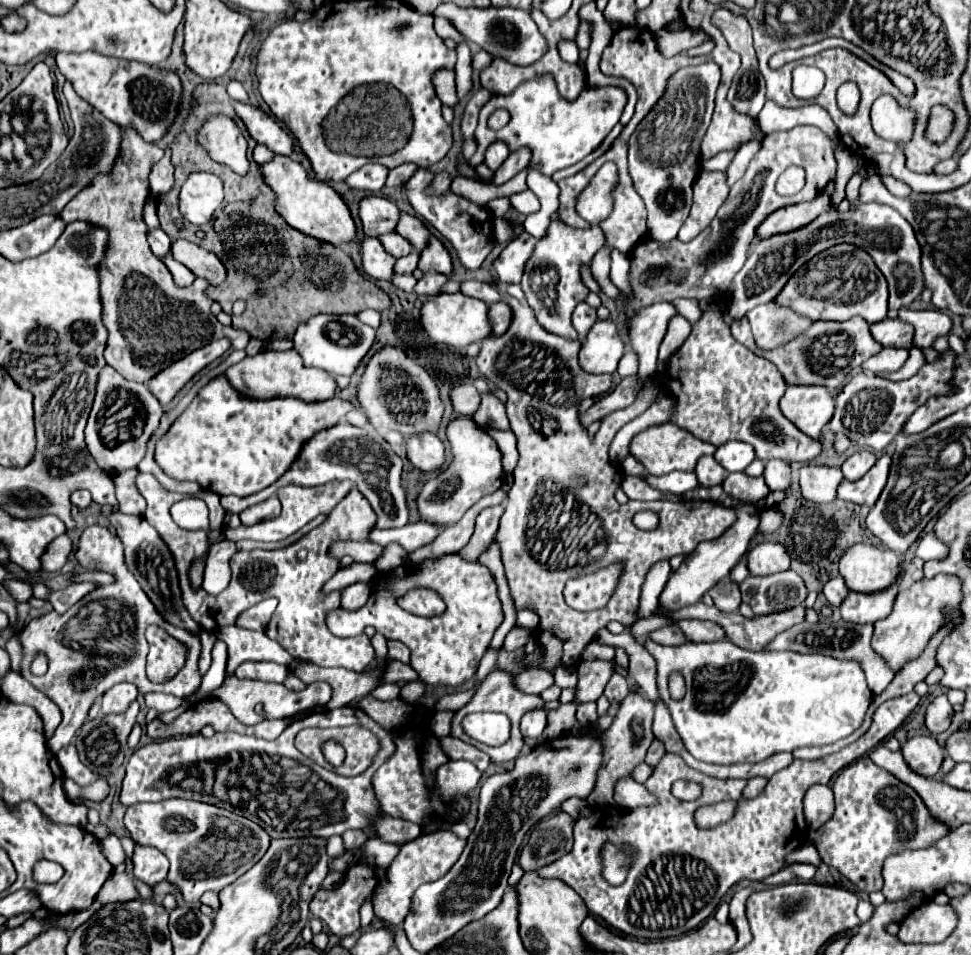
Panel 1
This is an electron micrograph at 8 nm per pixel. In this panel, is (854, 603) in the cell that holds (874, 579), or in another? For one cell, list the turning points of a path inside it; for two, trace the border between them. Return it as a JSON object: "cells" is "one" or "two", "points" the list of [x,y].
{"cells":"two","points":[[852,591],[867,594],[873,592],[882,592],[883,590],[887,590],[887,588],[893,586],[893,584],[896,584],[896,581],[900,580]]}

